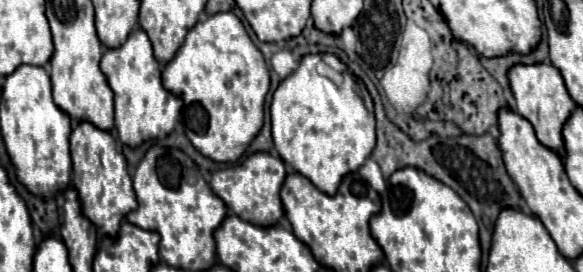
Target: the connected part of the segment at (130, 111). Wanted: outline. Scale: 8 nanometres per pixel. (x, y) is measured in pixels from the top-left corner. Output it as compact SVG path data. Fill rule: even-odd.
M142 28L132 30L122 46L108 48L100 60L100 68L114 92L114 122L122 144L138 146L150 138L164 138L174 130L180 116L182 98L162 86L160 62L154 58L150 38Z

